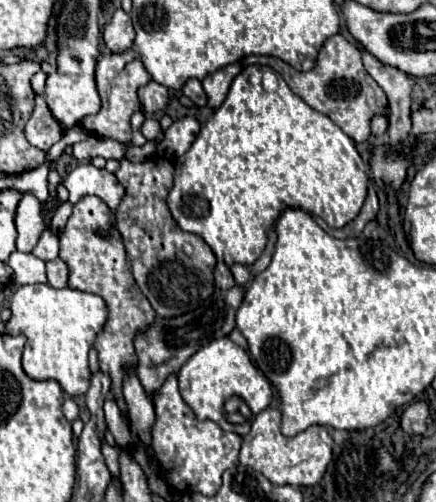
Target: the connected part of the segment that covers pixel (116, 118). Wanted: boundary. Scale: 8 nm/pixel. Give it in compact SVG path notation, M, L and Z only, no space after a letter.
M126 50L124 54L104 54L98 58L96 64L96 84L98 84L98 94L102 98L102 108L94 116L86 116L82 120L82 128L86 128L90 134L102 136L102 138L114 138L120 142L130 142L132 136L132 126L130 126L130 116L132 112L140 110L140 100L138 100L138 88L148 84L152 76L144 68L138 52Z

